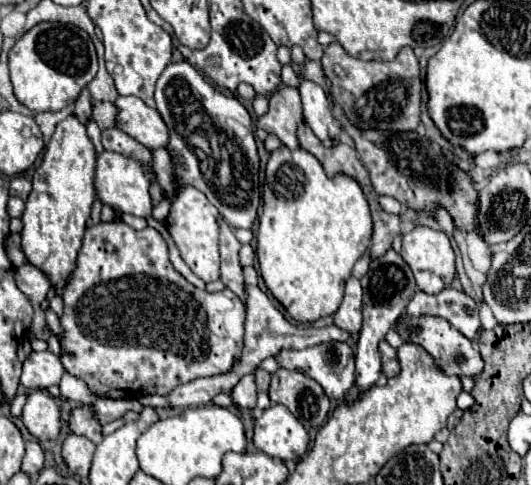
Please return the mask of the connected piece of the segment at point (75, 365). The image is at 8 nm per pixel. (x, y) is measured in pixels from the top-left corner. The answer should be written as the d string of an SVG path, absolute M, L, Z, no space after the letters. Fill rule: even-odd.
M112 221L86 229L84 243L76 259L76 269L62 291L62 301L64 313L60 317L60 325L64 335L60 339L60 361L64 369L82 379L96 397L128 399L152 393L164 395L192 379L230 371L242 355L244 305L240 299L234 299L236 315L228 325L228 335L214 335L206 325L204 291L196 289L172 267L166 241L152 227L136 231L124 221Z

